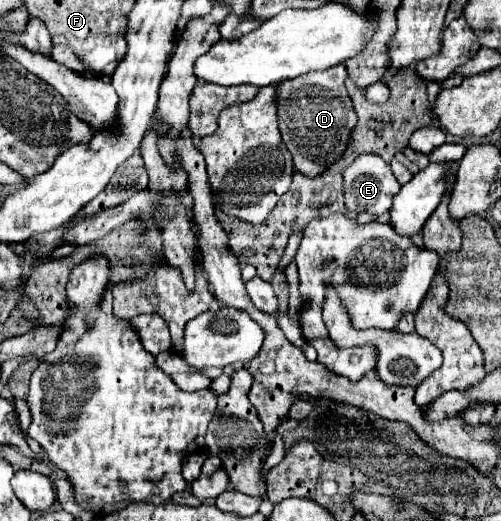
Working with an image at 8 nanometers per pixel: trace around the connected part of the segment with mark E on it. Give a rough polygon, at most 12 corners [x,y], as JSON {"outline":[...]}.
{"outline":[[379,155],[343,173],[345,207],[389,213],[401,185]]}

